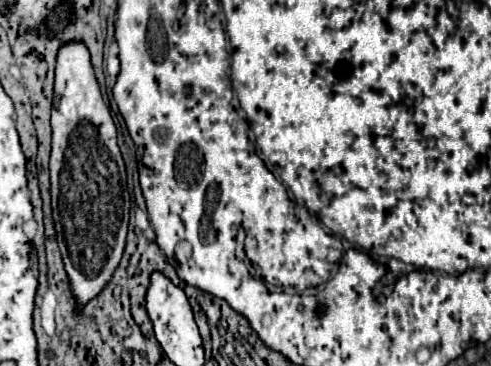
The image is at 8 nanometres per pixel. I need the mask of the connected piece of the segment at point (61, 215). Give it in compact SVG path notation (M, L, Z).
M65 43L61 45L61 51L57 51L51 127L53 127L53 143L51 143L49 171L51 171L51 207L53 207L57 243L63 253L65 269L71 281L71 291L77 297L79 305L85 305L87 301L91 301L95 295L103 291L103 287L109 283L113 271L121 261L125 237L127 237L129 207L131 207L125 163L117 145L117 129L107 105L103 103L91 67L91 55L85 43Z

